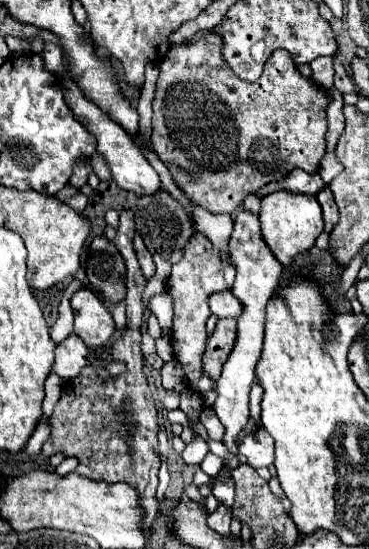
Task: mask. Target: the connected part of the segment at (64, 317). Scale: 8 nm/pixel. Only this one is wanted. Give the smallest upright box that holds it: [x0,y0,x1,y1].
[49,280,83,344]

